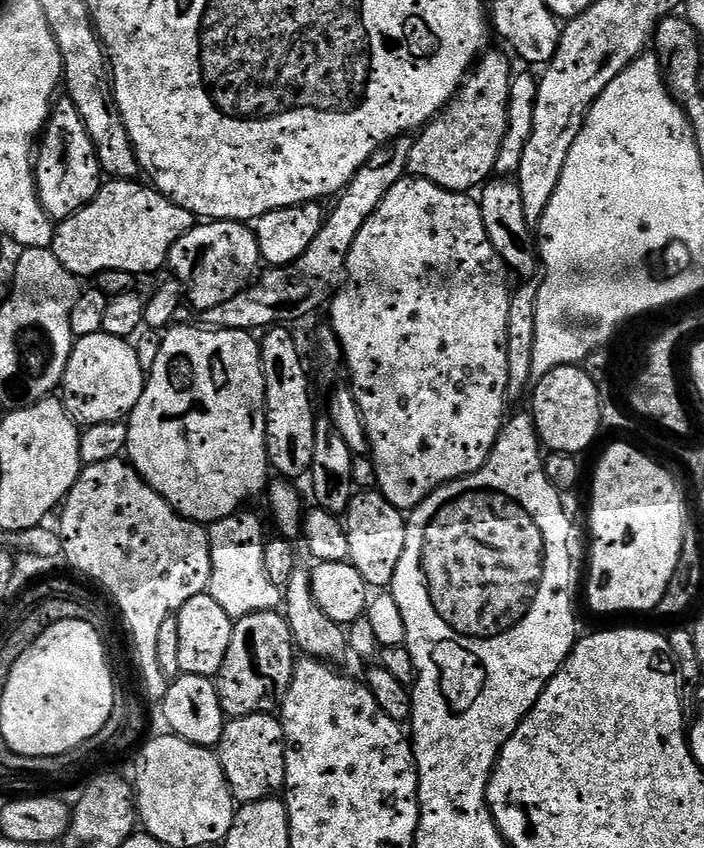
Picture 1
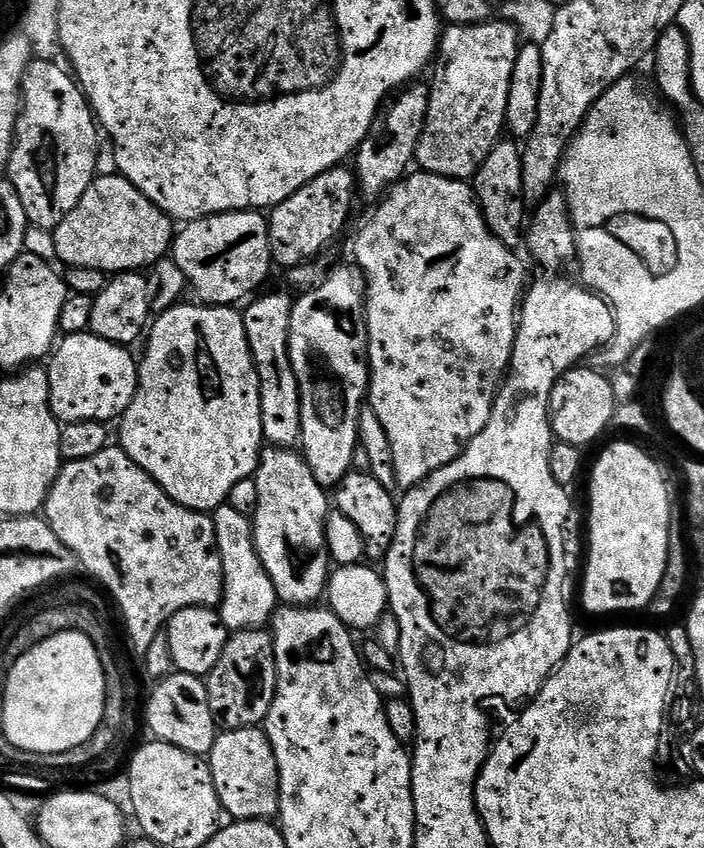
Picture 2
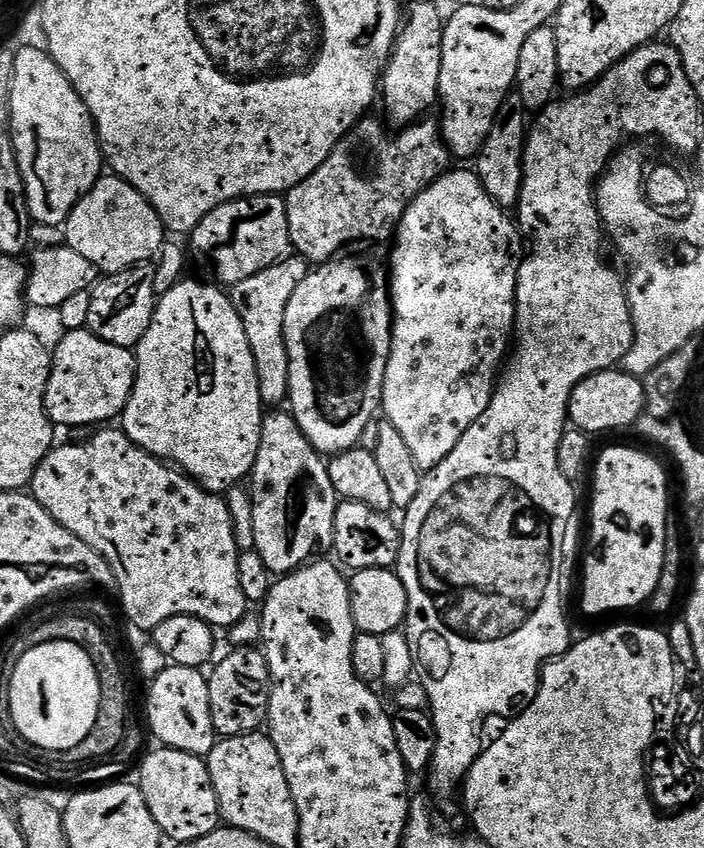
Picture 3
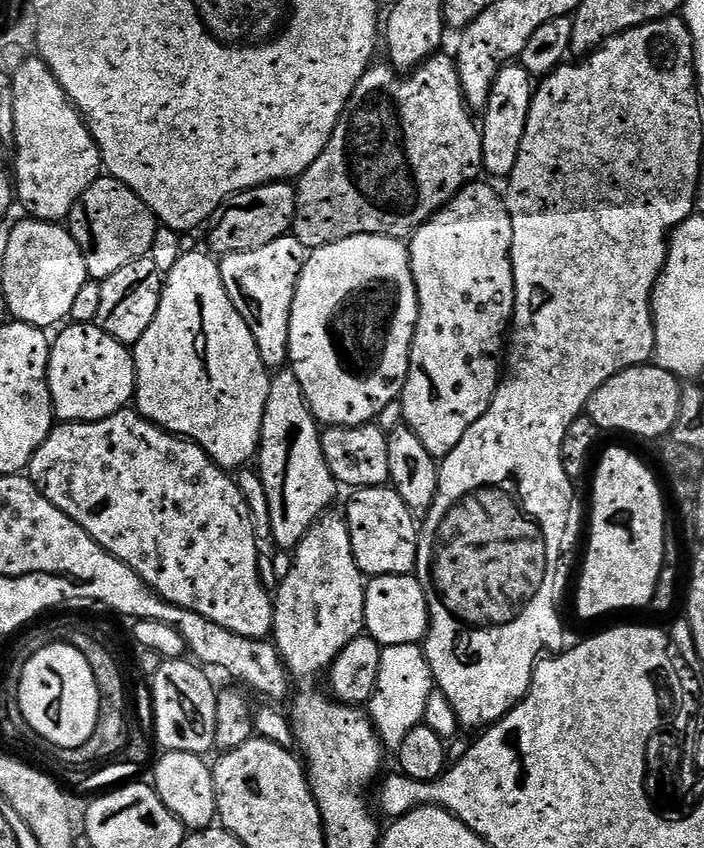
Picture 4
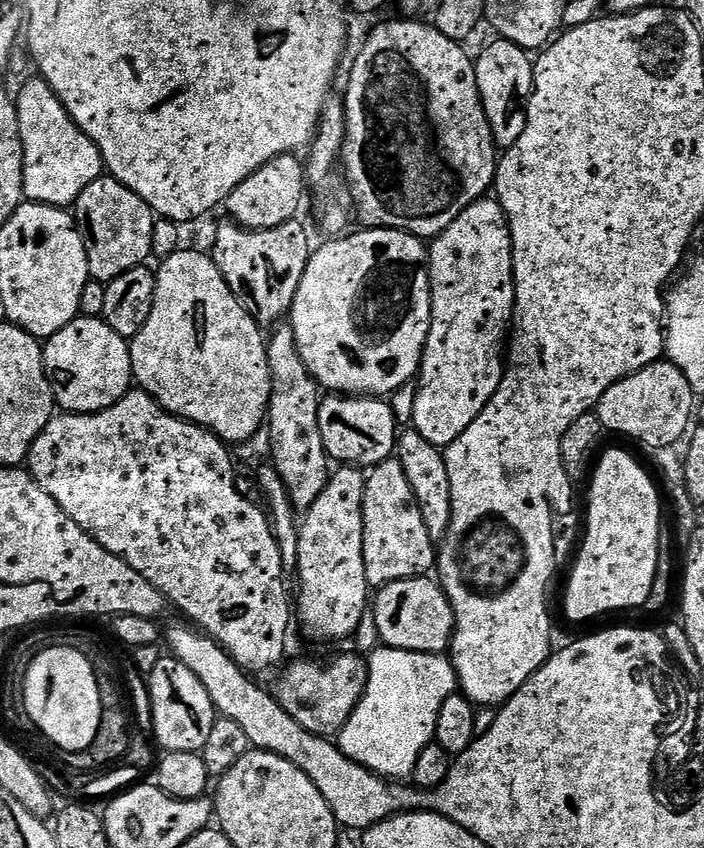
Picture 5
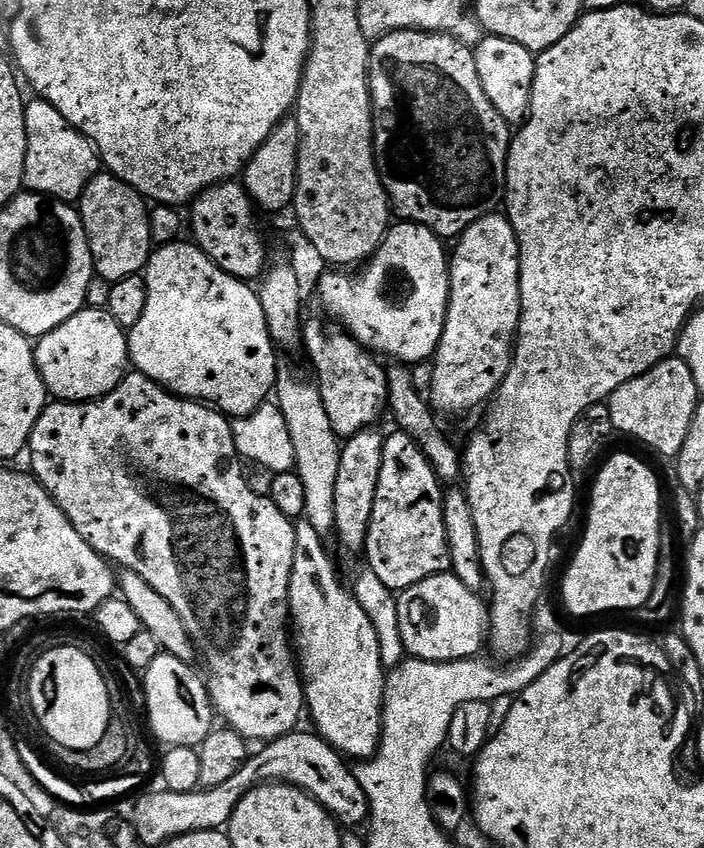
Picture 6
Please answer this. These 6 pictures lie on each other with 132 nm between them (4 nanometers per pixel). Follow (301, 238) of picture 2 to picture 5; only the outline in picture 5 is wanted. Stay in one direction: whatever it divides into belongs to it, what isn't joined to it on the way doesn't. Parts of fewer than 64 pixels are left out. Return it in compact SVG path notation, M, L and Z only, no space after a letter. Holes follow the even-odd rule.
M399 18L388 20L380 24L364 40L352 69L348 72L348 89L342 95L344 117L346 118L346 134L344 145L340 151L339 163L344 168L344 180L348 183L348 192L352 195L351 207L354 216L361 220L364 228L397 228L421 238L435 238L445 232L475 200L483 200L489 195L496 178L496 165L498 163L498 149L492 140L490 126L487 124L483 104L480 101L478 82L475 80L475 63L473 57L463 52L461 45L445 34L440 33L435 23L423 24L420 18Z

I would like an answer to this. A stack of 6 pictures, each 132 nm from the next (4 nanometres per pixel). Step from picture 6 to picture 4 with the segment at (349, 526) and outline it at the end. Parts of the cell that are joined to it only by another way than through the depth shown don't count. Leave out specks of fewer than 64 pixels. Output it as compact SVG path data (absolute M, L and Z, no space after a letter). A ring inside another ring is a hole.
M335 510L329 511L314 521L313 526L308 533L301 538L300 543L294 549L292 556L292 569L284 580L279 581L277 592L274 592L274 603L272 605L272 634L271 641L280 651L280 657L288 670L288 675L293 681L296 680L312 680L316 675L323 673L332 667L332 663L338 658L341 650L347 646L351 640L355 640L357 636L364 632L364 590L366 587L366 577L364 573L358 570L358 566L354 562L354 552L350 546L350 534L348 530L348 521L343 515L340 516Z

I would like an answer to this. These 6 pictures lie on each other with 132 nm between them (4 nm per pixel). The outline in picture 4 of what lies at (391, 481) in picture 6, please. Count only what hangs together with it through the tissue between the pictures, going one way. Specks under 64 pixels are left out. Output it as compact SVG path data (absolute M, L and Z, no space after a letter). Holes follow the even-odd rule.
M391 486L358 488L348 500L348 530L354 562L365 577L410 576L416 571L418 554L418 520L406 510L406 502L398 498Z

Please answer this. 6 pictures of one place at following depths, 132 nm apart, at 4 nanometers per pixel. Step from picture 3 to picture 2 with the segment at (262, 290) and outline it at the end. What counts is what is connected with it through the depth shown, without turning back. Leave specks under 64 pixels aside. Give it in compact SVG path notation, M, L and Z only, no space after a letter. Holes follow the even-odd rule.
M272 292L269 296L264 295L257 295L247 305L249 308L243 309L242 312L246 338L252 351L252 361L260 383L264 442L265 445L274 448L292 450L300 444L300 431L302 430L300 387L298 378L294 374L294 366L290 362L290 350L288 349L290 318L294 300L284 292Z

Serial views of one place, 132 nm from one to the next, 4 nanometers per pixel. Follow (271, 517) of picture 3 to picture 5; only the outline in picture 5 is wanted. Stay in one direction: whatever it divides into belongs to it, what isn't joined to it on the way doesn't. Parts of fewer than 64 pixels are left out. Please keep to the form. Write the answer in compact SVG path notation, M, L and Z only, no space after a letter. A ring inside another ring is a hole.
M282 322L271 332L273 334L269 335L266 342L271 374L271 398L266 417L271 448L270 460L280 474L295 509L304 512L325 489L330 475L330 460L322 444L317 420L322 398L319 385L302 362L292 326Z

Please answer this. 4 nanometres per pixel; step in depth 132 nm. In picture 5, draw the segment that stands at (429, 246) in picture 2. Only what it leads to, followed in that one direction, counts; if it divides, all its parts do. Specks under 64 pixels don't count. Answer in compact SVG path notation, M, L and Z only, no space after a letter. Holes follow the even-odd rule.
M475 200L458 214L458 218L454 218L454 222L450 222L445 232L431 241L428 277L432 287L432 321L415 385L411 427L422 434L426 442L443 450L464 433L478 414L482 414L504 377L506 341L516 310L516 280L512 276L512 235L499 200Z

